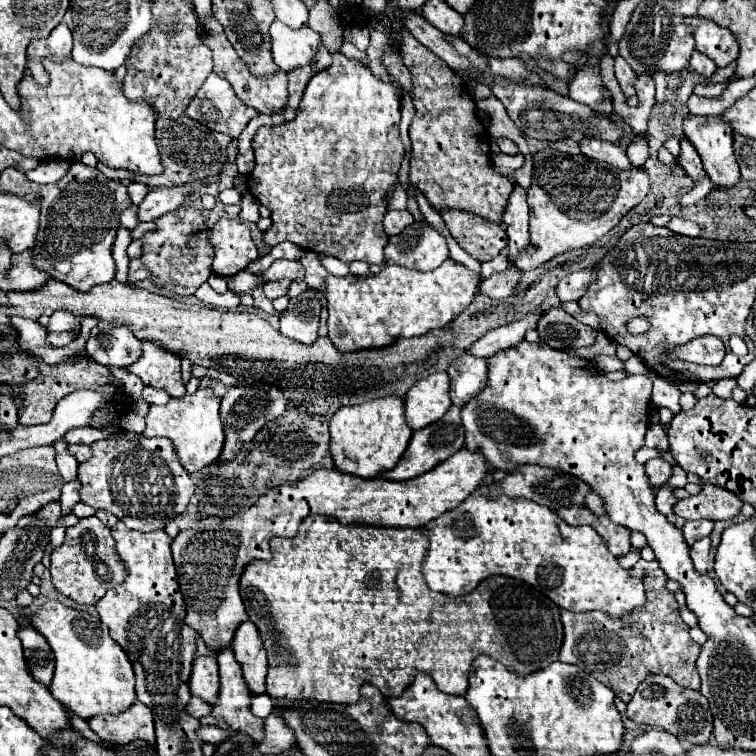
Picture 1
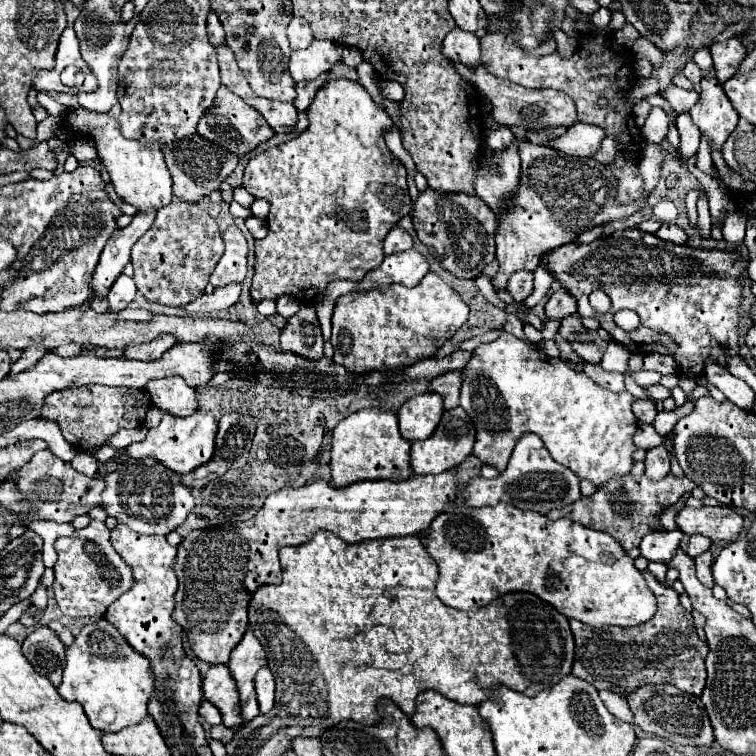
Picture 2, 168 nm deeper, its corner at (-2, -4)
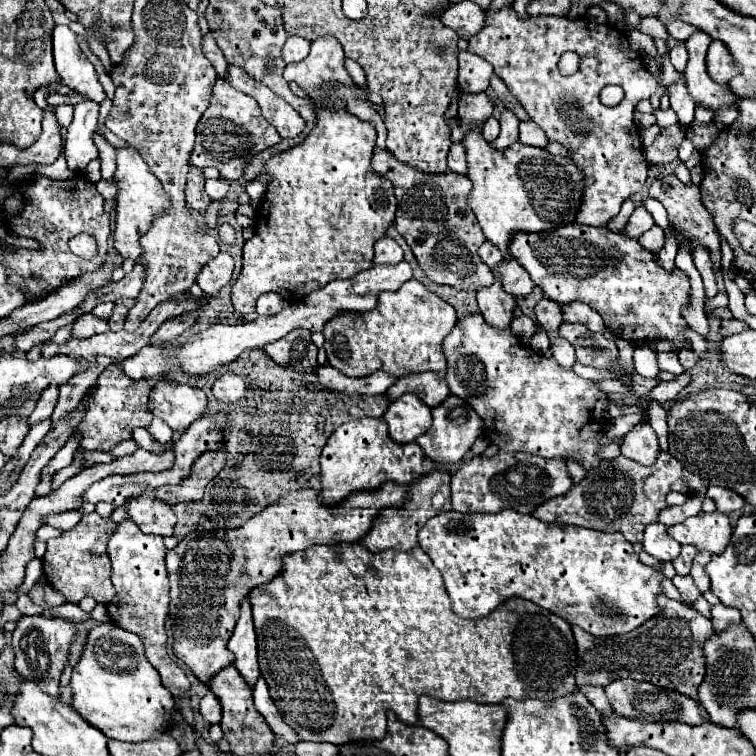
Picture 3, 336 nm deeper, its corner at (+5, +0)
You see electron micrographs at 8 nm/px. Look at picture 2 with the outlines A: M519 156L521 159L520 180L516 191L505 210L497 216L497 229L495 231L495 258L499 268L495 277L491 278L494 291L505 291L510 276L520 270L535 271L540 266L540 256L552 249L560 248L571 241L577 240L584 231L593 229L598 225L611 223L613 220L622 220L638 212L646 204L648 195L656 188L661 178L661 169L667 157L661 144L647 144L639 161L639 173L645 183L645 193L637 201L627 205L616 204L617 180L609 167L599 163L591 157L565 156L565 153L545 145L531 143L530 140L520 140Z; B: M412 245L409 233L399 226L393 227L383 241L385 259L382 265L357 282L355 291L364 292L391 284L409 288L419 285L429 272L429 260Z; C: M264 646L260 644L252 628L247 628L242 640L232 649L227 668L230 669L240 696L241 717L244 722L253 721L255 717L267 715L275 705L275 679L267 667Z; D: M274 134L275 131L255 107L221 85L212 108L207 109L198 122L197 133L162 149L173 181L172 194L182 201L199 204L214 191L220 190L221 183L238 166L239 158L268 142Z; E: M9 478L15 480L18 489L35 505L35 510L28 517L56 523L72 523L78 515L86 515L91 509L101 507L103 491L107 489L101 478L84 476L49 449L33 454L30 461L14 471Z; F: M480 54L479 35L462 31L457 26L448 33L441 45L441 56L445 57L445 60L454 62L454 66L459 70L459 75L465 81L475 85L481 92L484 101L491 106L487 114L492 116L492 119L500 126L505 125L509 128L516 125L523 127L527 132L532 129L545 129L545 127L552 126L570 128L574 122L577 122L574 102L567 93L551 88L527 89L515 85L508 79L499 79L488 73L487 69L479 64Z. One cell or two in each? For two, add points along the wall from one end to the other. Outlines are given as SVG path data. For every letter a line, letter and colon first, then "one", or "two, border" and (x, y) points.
A: one
B: two, border (412, 248), (398, 252), (385, 256)
C: two, border (266, 666), (254, 678), (254, 690), (260, 713)
D: two, border (197, 131), (204, 139), (218, 144), (239, 157)
E: one
F: two, border (454, 62), (459, 62), (470, 68), (474, 68), (478, 63)

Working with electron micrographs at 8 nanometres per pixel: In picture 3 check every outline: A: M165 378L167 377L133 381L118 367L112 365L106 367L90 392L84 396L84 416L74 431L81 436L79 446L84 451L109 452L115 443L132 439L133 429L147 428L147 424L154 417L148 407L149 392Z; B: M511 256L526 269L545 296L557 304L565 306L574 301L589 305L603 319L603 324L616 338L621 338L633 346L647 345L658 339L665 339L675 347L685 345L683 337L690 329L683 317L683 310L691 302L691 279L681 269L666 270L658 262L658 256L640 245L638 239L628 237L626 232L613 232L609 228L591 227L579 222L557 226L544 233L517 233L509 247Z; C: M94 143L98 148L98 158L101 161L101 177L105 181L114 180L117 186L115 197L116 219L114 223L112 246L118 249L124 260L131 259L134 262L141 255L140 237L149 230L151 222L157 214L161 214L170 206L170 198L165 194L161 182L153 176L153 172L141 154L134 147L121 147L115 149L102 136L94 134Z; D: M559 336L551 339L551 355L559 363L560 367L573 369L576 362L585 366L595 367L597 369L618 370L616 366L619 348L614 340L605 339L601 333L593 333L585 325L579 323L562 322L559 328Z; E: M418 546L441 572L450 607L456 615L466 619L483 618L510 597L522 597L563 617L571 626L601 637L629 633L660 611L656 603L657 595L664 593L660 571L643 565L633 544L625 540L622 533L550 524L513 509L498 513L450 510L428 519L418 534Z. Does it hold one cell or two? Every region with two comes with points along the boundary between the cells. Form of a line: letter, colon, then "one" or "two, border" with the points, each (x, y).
A: one
B: one
C: two, border (115, 149), (115, 169), (112, 179)
D: two, border (559, 334), (574, 349), (576, 361)
E: one

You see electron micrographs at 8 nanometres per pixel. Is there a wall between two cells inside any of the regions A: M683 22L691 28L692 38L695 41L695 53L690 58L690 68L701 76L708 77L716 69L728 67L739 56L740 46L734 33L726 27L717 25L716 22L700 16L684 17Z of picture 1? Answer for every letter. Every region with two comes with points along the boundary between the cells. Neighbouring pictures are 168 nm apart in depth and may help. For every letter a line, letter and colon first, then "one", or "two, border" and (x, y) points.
A: two, border (695, 51), (703, 52), (718, 67)

